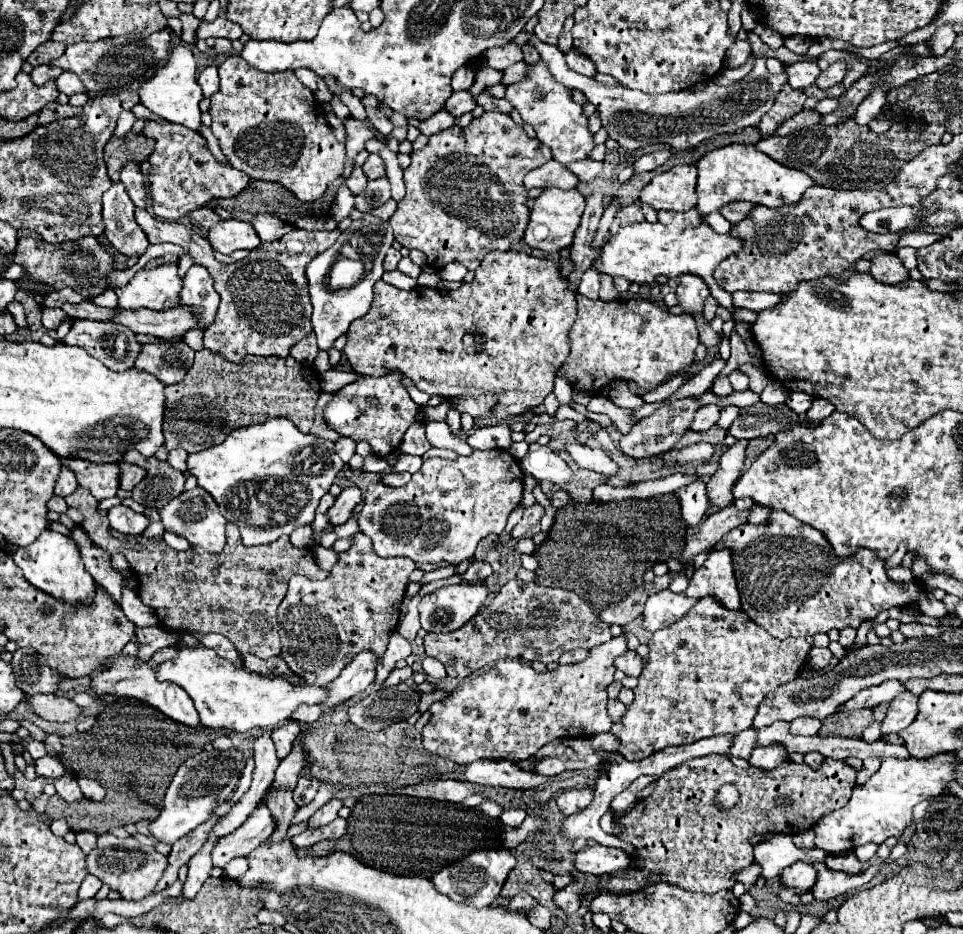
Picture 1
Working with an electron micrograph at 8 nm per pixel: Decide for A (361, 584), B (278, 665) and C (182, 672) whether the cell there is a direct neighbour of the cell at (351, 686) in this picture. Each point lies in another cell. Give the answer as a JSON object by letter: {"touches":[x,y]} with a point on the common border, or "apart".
{"A":{"touches":[352,659]},"B":"apart","C":{"touches":[328,694]}}

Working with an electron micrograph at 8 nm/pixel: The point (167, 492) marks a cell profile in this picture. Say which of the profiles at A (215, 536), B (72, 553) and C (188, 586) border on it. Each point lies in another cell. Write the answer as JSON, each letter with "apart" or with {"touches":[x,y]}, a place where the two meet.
{"A":{"touches":[170,500]},"B":"apart","C":"apart"}

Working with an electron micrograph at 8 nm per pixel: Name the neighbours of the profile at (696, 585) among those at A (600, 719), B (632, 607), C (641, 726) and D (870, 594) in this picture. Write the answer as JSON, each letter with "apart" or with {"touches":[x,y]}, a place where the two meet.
{"A":"apart","B":"apart","C":{"touches":[720,601]},"D":{"touches":[734,571]}}

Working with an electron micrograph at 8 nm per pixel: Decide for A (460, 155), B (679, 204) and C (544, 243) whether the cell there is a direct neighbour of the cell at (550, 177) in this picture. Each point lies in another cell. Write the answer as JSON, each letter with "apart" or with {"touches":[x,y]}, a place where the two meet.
{"A":{"touches":[532,170]},"B":"apart","C":{"touches":[560,188]}}

